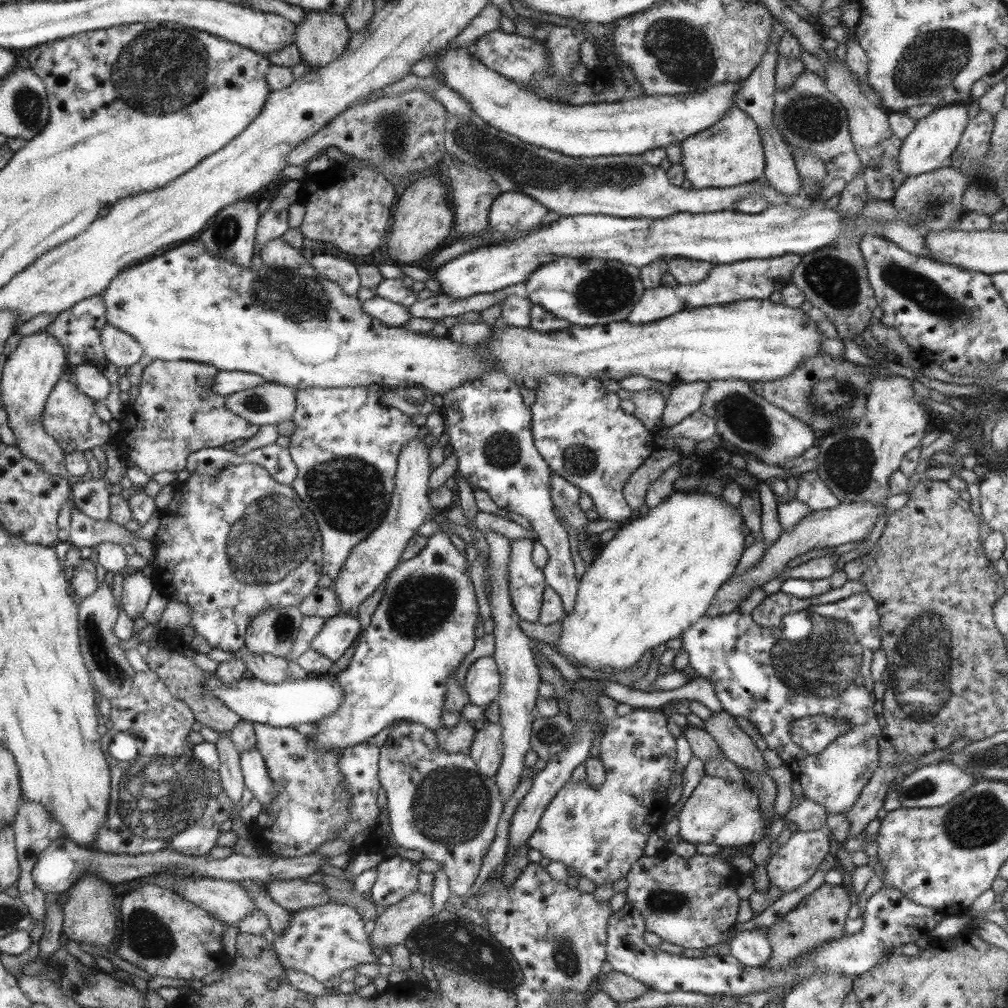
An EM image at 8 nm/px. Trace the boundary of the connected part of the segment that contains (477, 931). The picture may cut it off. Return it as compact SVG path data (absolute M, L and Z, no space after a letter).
M455 898L451 912L443 910L423 922L417 930L413 930L413 934L405 940L405 944L409 946L409 954L417 954L431 966L443 966L481 984L513 992L517 986L523 984L523 972L511 958L511 952L503 950L495 940L491 940L483 926L475 926L467 918L457 916L457 910L461 908L465 908L465 898Z

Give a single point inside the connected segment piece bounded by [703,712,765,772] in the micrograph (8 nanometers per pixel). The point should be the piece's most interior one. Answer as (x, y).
(736, 746)

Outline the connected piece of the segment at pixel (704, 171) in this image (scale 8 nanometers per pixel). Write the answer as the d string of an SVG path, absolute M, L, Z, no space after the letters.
M735 106L715 126L683 140L679 146L681 166L693 190L741 186L765 176L765 152L757 124Z

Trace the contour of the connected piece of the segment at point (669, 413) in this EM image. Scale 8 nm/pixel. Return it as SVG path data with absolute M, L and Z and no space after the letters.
M689 382L673 386L673 392L669 394L669 400L665 404L665 410L661 414L661 424L657 426L661 432L673 428L689 414L697 412L701 408L701 398L709 390L709 382Z

